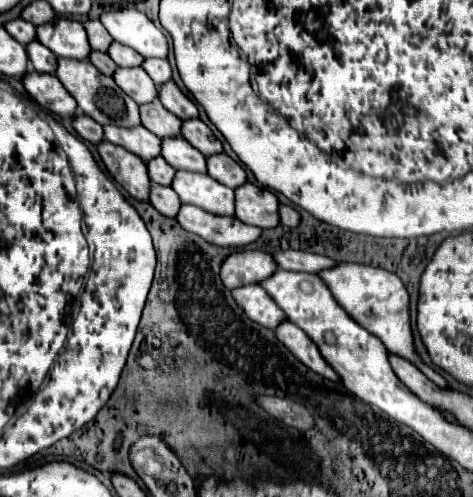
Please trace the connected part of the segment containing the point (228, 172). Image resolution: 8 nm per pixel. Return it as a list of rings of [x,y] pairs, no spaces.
[[[216,154],[208,158],[208,174],[232,190],[246,184],[244,168],[236,160],[232,160],[228,154]]]

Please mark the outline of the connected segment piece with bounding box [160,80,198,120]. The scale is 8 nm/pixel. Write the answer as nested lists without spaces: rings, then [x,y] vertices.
[[[172,80],[162,86],[162,90],[160,90],[160,102],[162,102],[162,106],[166,110],[170,110],[174,116],[178,116],[182,120],[198,118],[196,104]]]

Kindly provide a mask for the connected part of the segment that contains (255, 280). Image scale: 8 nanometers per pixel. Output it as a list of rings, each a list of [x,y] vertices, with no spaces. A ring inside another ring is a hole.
[[[238,250],[230,254],[220,270],[220,278],[226,288],[234,290],[246,284],[260,284],[278,270],[272,254],[260,250]]]

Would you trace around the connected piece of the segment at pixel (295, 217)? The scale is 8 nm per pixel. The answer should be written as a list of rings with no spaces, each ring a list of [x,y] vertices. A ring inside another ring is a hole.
[[[280,206],[280,220],[284,226],[296,228],[300,224],[300,214],[290,206]]]

